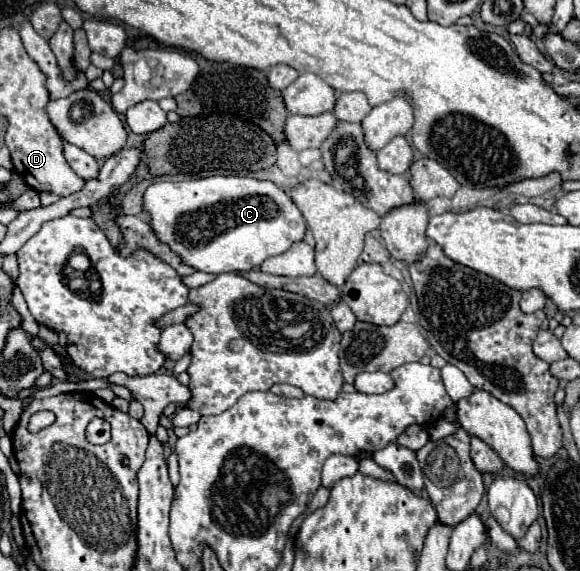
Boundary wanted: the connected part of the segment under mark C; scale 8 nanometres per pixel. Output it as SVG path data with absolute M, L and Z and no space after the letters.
M208 176L186 182L156 182L144 192L144 208L152 216L154 234L166 242L184 264L210 274L252 270L266 258L286 252L294 242L304 240L306 222L290 196L274 182L240 178L240 176Z

